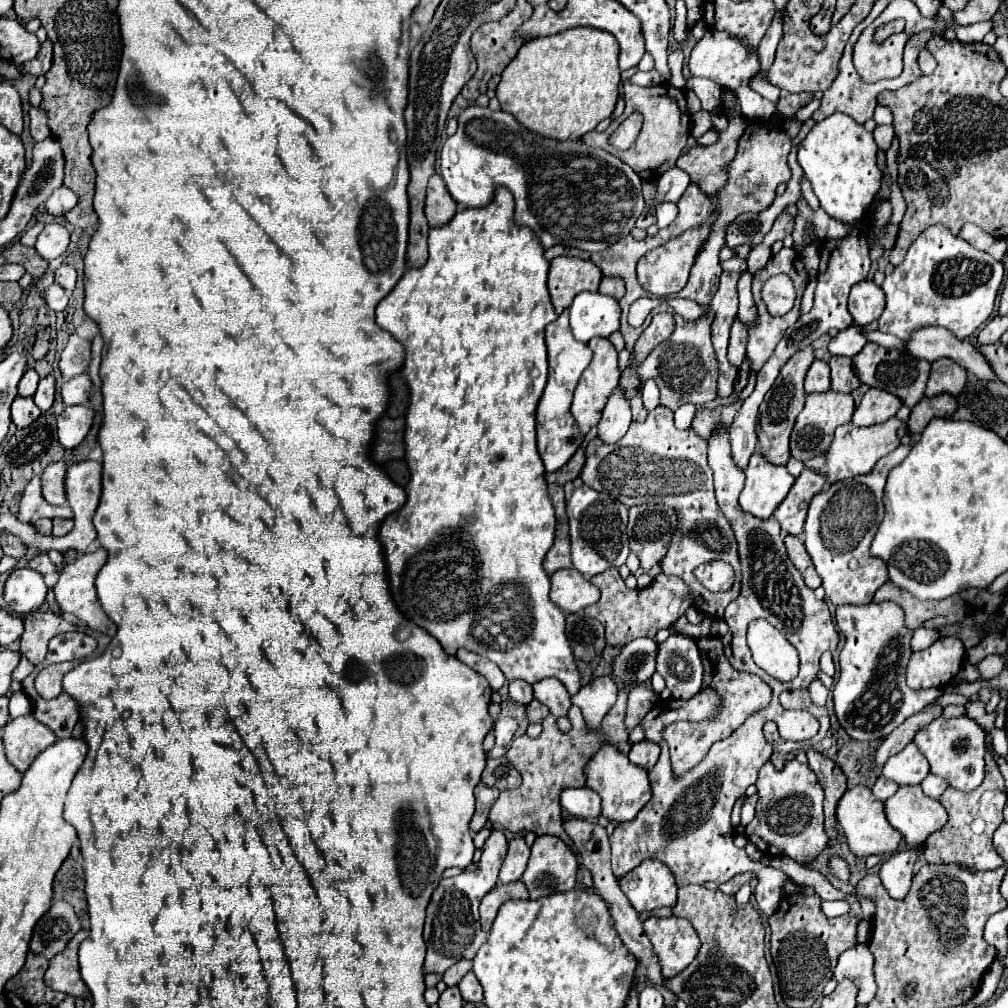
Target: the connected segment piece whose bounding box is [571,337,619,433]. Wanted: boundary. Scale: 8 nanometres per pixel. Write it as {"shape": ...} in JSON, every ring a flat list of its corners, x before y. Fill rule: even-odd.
{"shape":[[591,339,589,341,589,347,593,351,593,359,589,363,589,367,583,371,581,379,579,379,579,385,575,389,575,397,573,397,573,405,571,405,571,413,579,425,579,429,583,433,587,433,591,427,595,427,599,423,599,417,601,417,601,411,611,395,611,391,617,387,619,383,619,365,617,365,617,353,615,353,615,347,611,345,609,339]]}

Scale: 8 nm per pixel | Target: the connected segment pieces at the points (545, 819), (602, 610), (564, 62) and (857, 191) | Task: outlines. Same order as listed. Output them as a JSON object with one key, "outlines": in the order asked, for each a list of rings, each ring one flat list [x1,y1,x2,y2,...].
{"outlines":[[[621,685,619,699,613,705,613,709,607,713,601,731,589,731,585,727,581,709,573,705,571,707,571,725,573,727,571,727,569,733,561,733,557,729,557,723,555,723,553,715,549,715,549,717,545,717,543,731,541,731,541,735,537,739,531,739,529,735,517,737,511,743,509,751,507,751,507,759,515,765,517,771,521,771,523,783,519,787,515,787,513,791,503,791,499,795,499,799,491,807,489,821,497,823,497,825,501,825,501,827,505,827,505,829,509,829,513,833,533,831,535,835,543,835,543,833,557,835,573,849,571,839,563,831,559,793,565,787,581,787,581,785,585,785,583,765,599,749,599,745,601,745,599,741,601,739,609,739,623,753,629,753,631,741,629,741,629,731,625,727,625,709,627,709,627,689,625,689,625,685]],[[607,569,595,575,591,581,599,587,601,599,589,605,585,609,585,615,603,623,605,639,609,645,627,645,639,637,655,637,659,629,669,629,693,605,687,583,665,573,659,573,653,585,647,589,627,589,617,569]],[[571,27,571,29,565,29,563,33,555,33,555,35,547,35,547,37,539,37,539,39,533,39,529,43,525,43,519,53,515,55,515,59,505,67,503,75,501,75,501,83,497,85,497,99,501,101,501,109,515,115,517,121,521,125,525,125,527,129,535,131,535,133,541,133,543,137,551,137,551,139,579,139,583,137,587,131,593,131,597,127,599,121,611,117,611,113,615,111,615,105,617,105,617,97,619,97,619,65,617,65,617,57,619,57,619,43,617,39,607,33,607,31,599,31,595,27]],[[835,113,813,125,805,141,799,145,799,163,819,197,821,209,841,223,861,221,881,189,883,173,877,167,873,133,843,113]]]}

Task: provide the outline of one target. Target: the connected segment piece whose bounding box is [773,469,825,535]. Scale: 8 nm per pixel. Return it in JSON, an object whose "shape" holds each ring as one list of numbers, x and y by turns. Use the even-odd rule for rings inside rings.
{"shape":[[803,469,803,473,797,477,795,485,791,487,791,493,787,493,785,501,775,509,773,517,781,523,781,529,789,535,799,535,803,531,805,515,811,503,811,497,819,493,825,485,825,477,817,471]]}

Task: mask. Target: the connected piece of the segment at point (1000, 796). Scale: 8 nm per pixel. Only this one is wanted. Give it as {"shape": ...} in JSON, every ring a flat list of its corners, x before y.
{"shape":[[985,755,985,779,979,785,979,789,973,789,971,793,963,793,957,789,947,787,945,793,939,799,943,807,949,813,949,821,943,829,935,831,925,843,923,853,927,863,959,863,969,869,997,869,1003,865,1003,859,995,853,995,847,991,843,991,837,995,829,1003,823,1003,807,1007,803,1007,789,1003,775,993,761,993,757]]}

